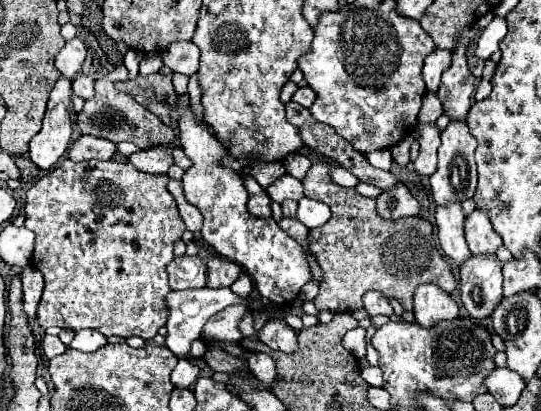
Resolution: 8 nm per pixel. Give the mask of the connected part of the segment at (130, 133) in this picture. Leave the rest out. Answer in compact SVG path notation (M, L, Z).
M121 64L111 74L95 80L95 96L85 100L83 110L77 114L77 126L79 126L81 134L91 134L91 136L105 138L111 142L133 142L141 150L147 150L151 146L171 144L175 140L173 128L165 126L153 112L145 110L129 94L115 90L115 82L127 80L127 76L129 76L129 72Z

